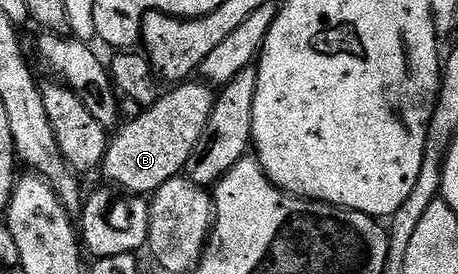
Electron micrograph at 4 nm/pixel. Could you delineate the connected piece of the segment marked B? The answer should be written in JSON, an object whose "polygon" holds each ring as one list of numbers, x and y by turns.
{"polygon":[[182,82,171,87,171,92,163,91,156,103,139,111,135,120,127,124,125,121,109,137,100,172,111,180,111,185,119,184,114,186,126,194,153,194,173,176,183,175,200,134,204,134,204,126,208,126,216,95,205,82,190,83,194,82]]}

